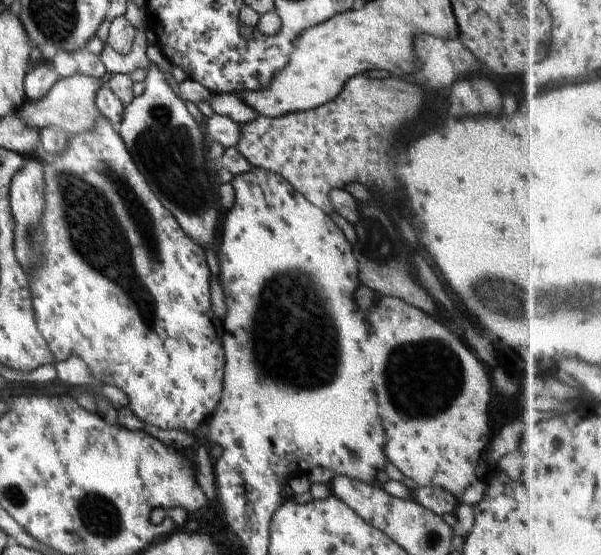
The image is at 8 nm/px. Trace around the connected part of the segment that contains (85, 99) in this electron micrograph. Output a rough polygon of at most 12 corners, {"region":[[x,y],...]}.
{"region":[[60,77],[16,115],[31,129],[95,129],[101,78]]}

